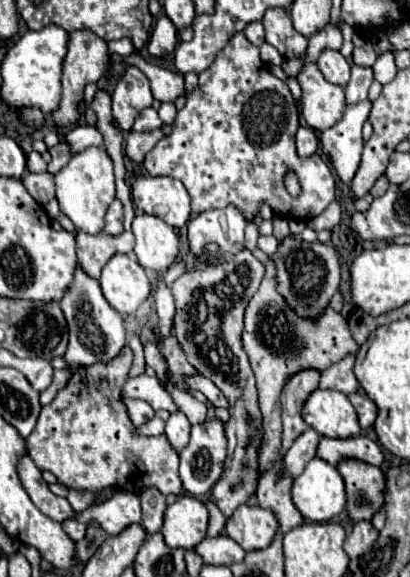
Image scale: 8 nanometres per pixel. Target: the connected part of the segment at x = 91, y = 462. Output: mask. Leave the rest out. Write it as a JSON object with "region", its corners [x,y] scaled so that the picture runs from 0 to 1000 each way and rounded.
{"region":[[[305,601],[300,612],[261,633],[241,629],[188,640],[163,671],[100,709],[80,750],[66,757],[71,789],[100,816],[124,816],[144,837],[168,847],[246,851],[266,841],[339,854],[344,844],[373,841],[398,858],[432,858],[441,851],[441,834],[432,834],[437,795],[412,761],[324,757],[329,740],[295,695],[295,671],[310,660],[320,629],[324,612]]]}

